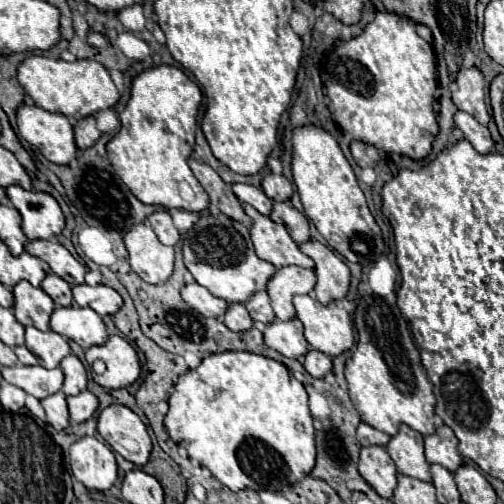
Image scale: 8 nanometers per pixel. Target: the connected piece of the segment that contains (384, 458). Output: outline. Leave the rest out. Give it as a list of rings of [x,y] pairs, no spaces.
[[[368,446],[360,450],[360,462],[358,470],[362,478],[382,496],[382,498],[394,498],[394,490],[398,484],[398,470],[394,460],[388,456],[388,452],[382,446]]]

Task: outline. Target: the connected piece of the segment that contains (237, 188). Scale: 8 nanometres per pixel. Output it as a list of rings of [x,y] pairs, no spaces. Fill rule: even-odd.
[[[232,184],[232,192],[238,196],[240,202],[254,206],[260,214],[272,214],[272,200],[260,188],[254,188],[250,184]]]

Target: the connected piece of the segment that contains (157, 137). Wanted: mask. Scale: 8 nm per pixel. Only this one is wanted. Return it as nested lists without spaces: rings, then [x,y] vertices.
[[[158,66],[144,70],[132,82],[132,96],[120,112],[120,130],[108,142],[106,152],[112,168],[144,204],[162,206],[166,210],[182,208],[202,212],[208,208],[208,194],[192,174],[188,160],[194,142],[184,132],[174,128],[196,128],[196,116],[202,102],[202,92],[180,68]]]

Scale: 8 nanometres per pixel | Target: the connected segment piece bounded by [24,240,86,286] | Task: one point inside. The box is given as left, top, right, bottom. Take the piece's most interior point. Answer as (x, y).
(59, 259)

